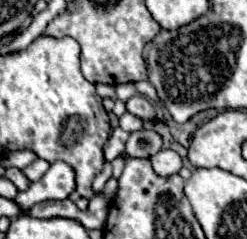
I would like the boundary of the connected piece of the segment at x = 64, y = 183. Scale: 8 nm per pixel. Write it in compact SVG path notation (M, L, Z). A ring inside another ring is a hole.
M56 161L50 165L50 169L44 173L44 177L36 183L30 183L26 191L20 191L16 197L18 205L24 205L24 209L30 209L36 203L42 201L64 201L68 199L76 189L76 173L74 169L64 163Z

